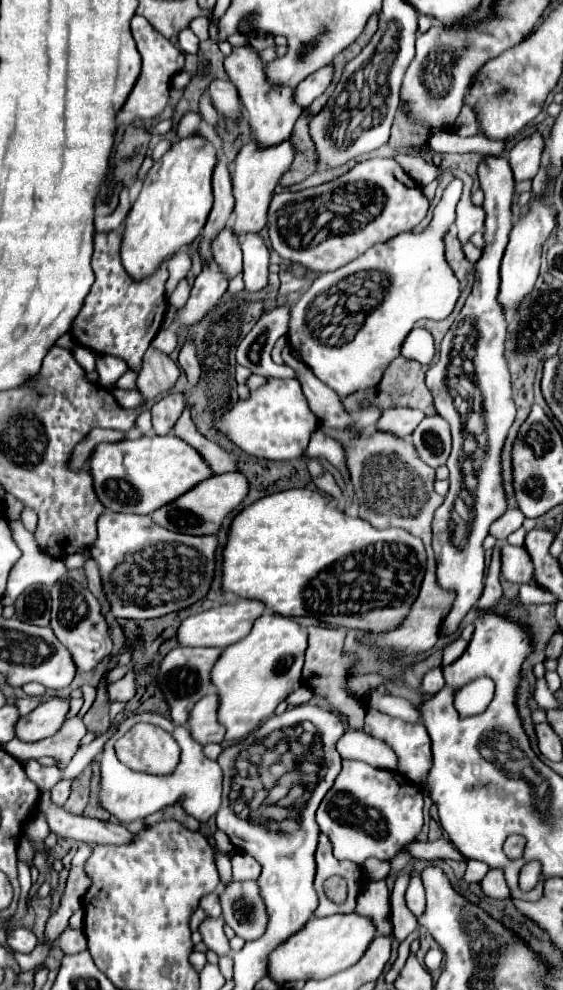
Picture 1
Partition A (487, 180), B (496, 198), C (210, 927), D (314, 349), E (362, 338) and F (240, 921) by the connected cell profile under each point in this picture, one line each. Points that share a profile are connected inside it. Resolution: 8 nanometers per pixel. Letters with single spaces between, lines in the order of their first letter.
A B
C
D E
F

